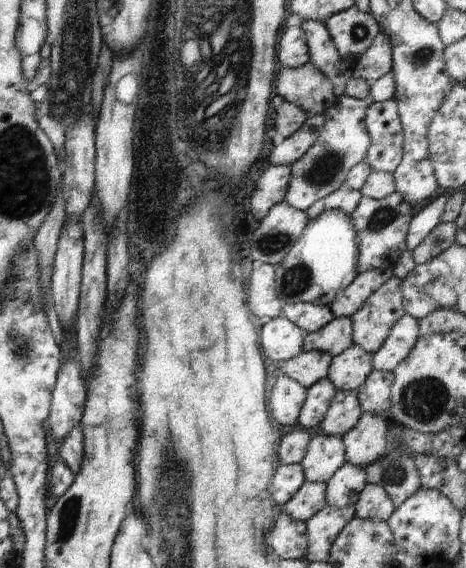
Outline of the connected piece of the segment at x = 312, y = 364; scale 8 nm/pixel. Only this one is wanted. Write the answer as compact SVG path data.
M302 351L281 364L282 373L300 383L305 389L327 378L332 355L323 351Z

